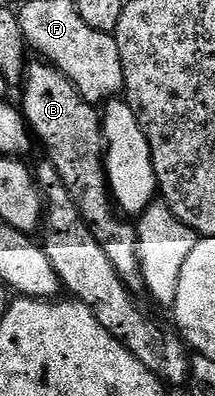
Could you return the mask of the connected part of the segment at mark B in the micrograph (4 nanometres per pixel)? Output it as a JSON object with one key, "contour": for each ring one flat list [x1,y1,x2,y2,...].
{"contour":[[34,59,26,66,26,76,22,78,20,86,22,92,22,105,20,112,26,119,26,124,30,126,30,132,42,144,45,160,56,167,64,187,68,187,68,195,72,195,72,203,76,203,78,214,96,235,96,243,104,247,104,252,108,254,108,260,112,262,112,267,116,267,116,275,124,279,124,283,129,287,131,293,141,294,141,289,148,285,142,275,142,264,140,263,140,251,138,250,138,231,133,224,130,225,125,216,116,208,114,196,110,194,110,184,106,178,106,142,102,140,102,119,99,110,95,106,82,98,80,91,72,82,59,71,49,61]]}

